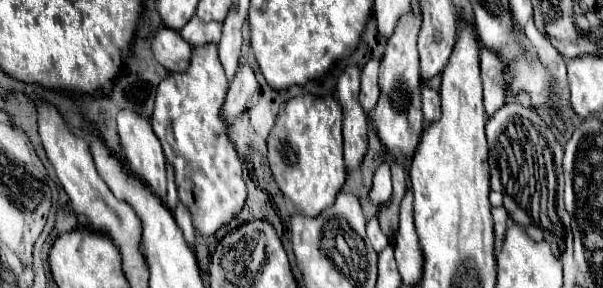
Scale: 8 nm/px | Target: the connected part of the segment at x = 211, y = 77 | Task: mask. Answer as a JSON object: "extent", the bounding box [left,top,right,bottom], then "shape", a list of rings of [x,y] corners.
{"extent":[151,44,247,236],"shape":[[[205,44],[193,50],[191,64],[183,74],[169,74],[159,84],[151,116],[153,132],[163,146],[167,162],[175,170],[179,200],[189,208],[193,226],[201,236],[211,236],[227,226],[243,210],[247,196],[241,160],[221,114],[227,88],[217,46]]]}

